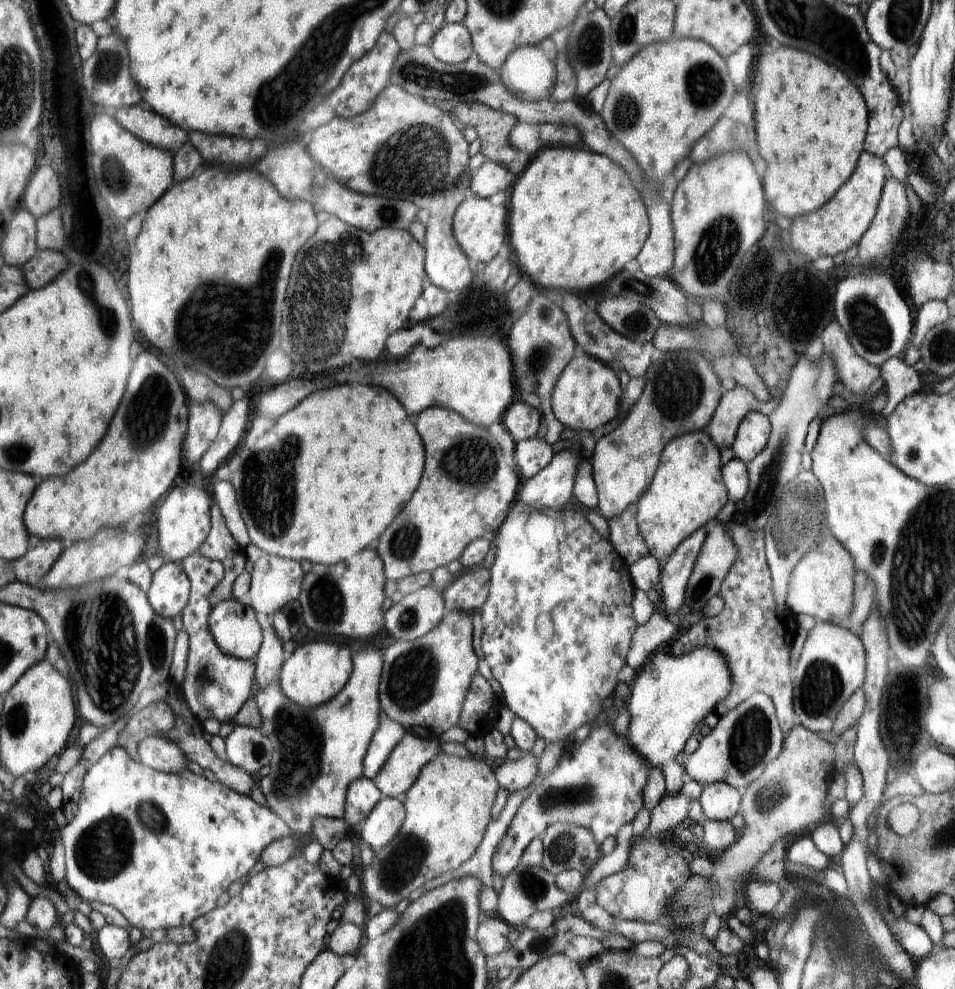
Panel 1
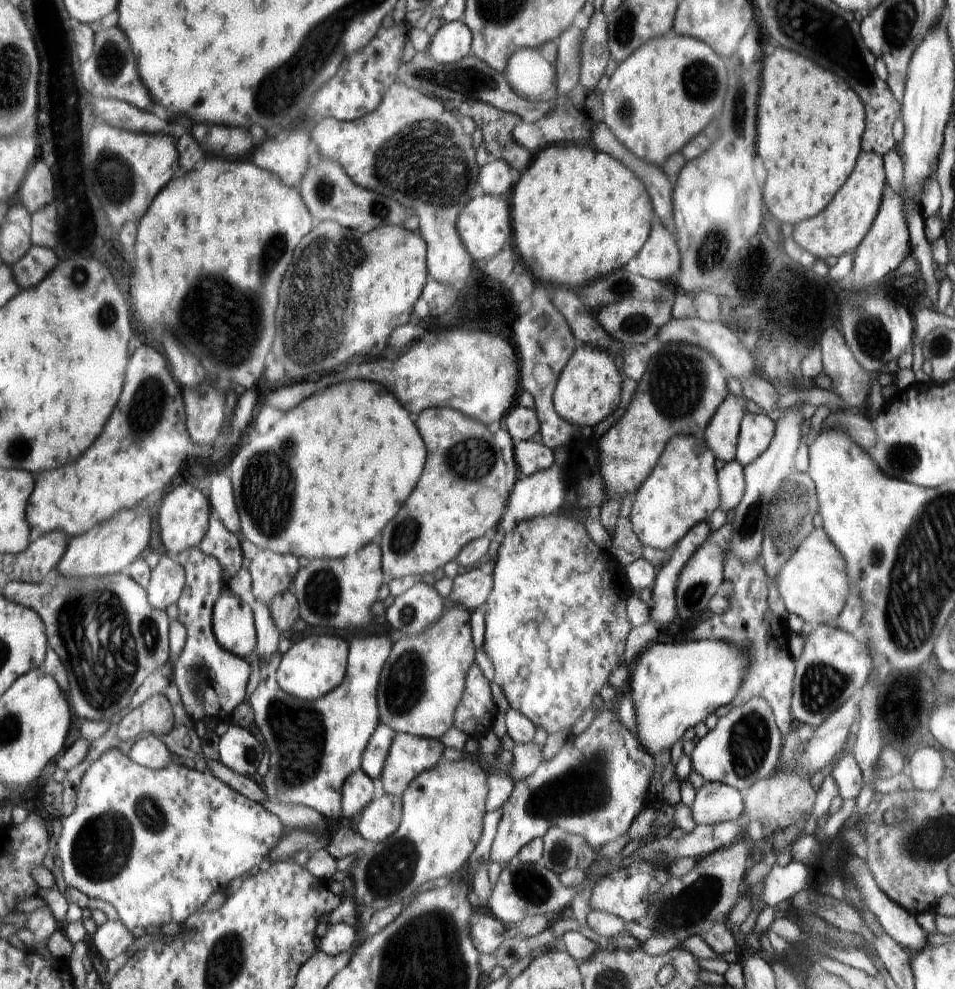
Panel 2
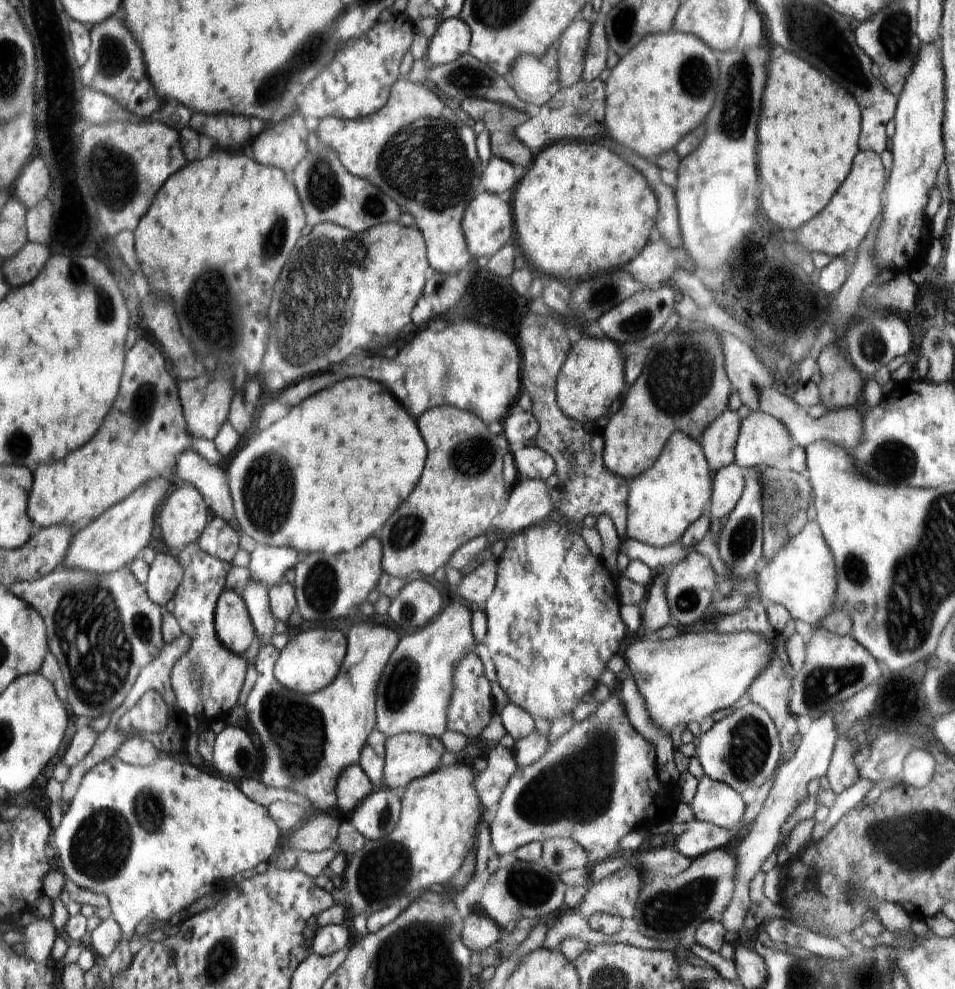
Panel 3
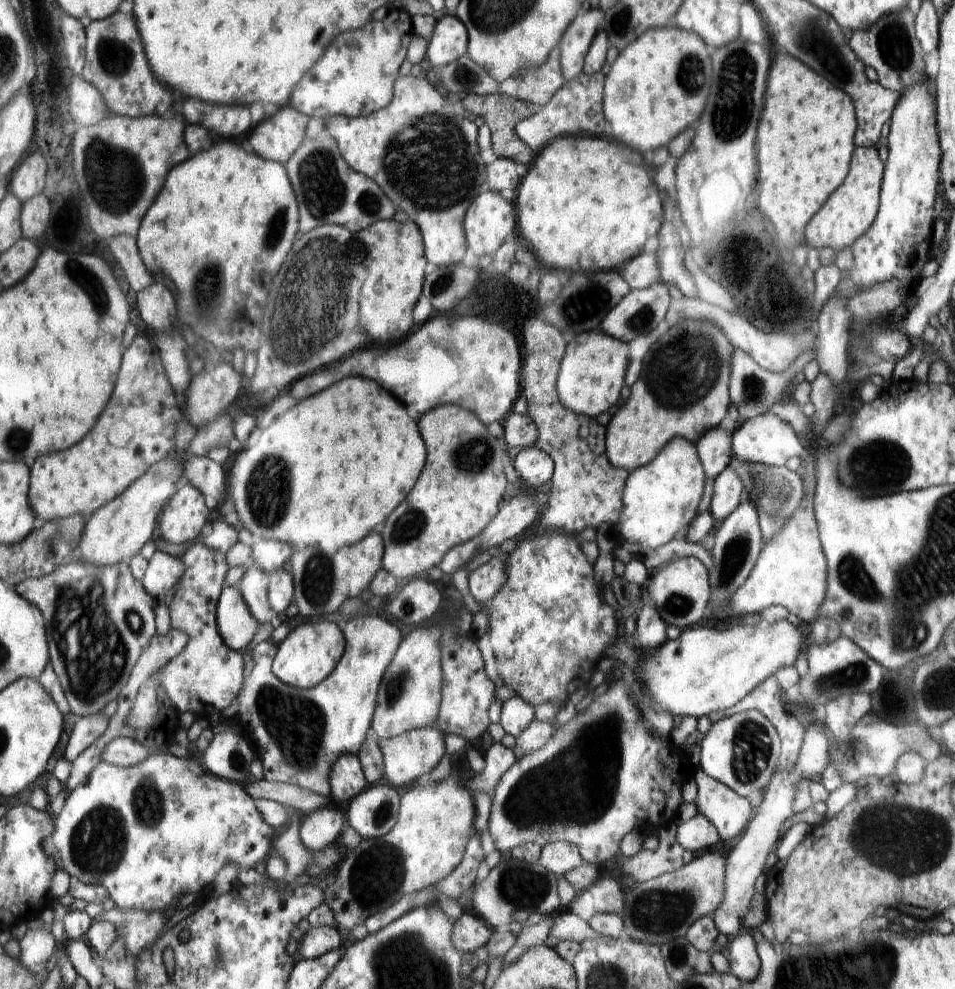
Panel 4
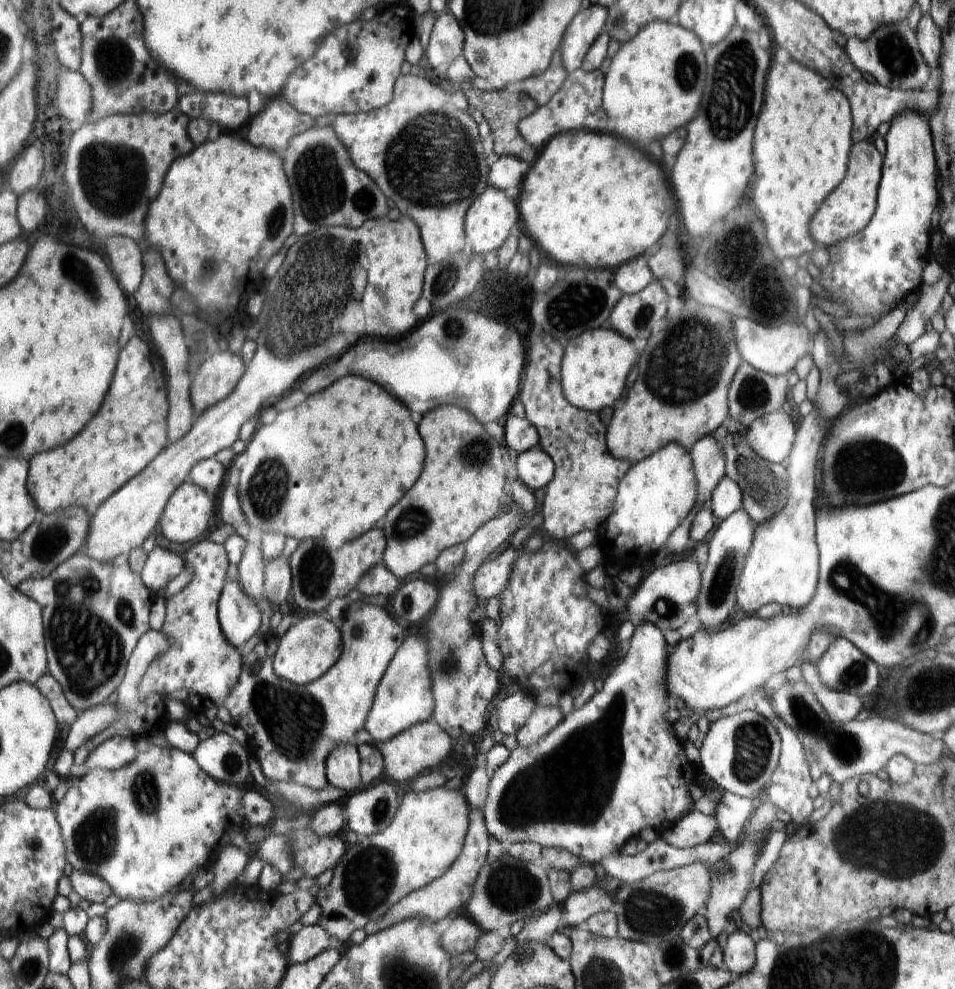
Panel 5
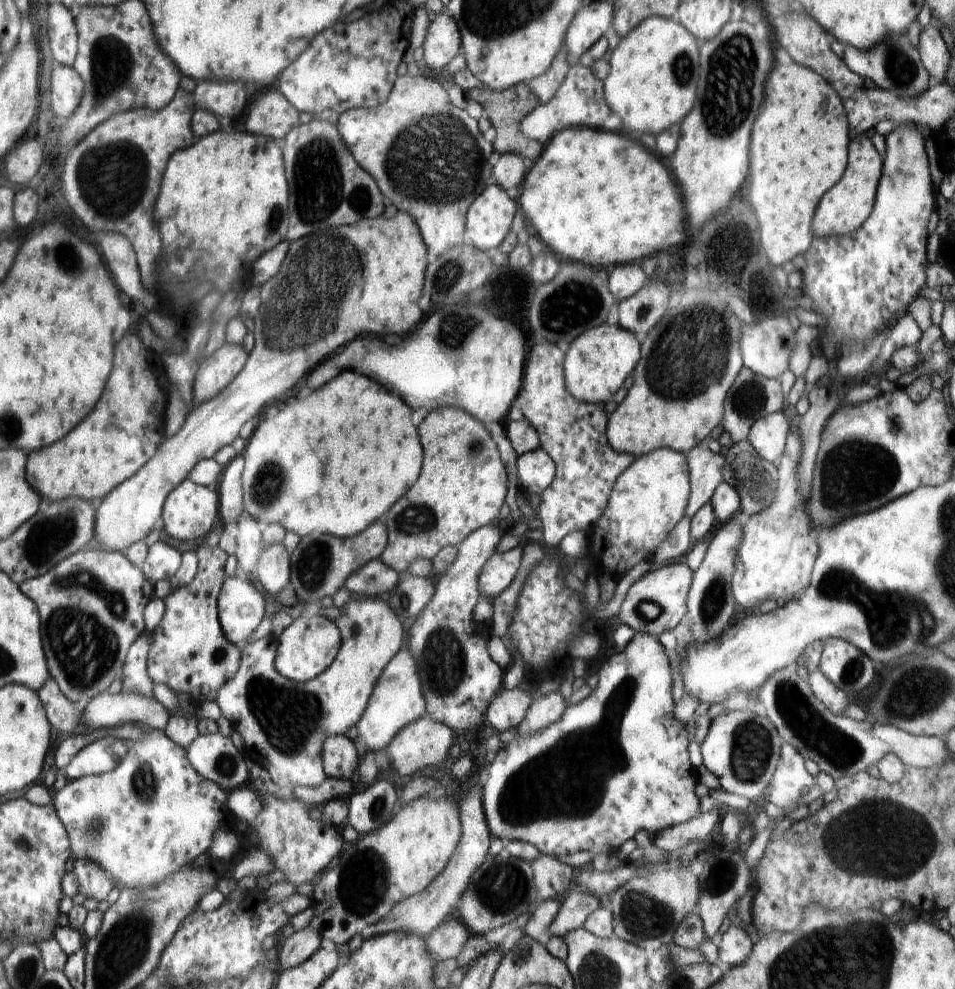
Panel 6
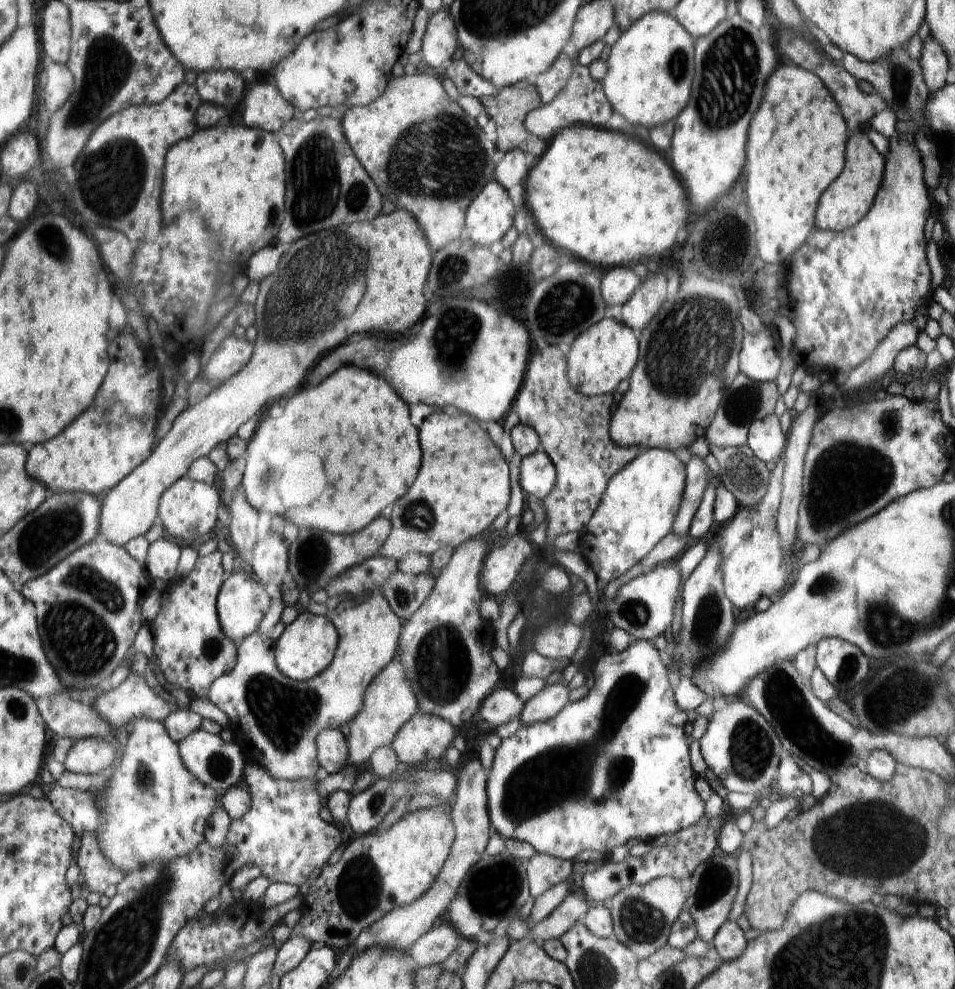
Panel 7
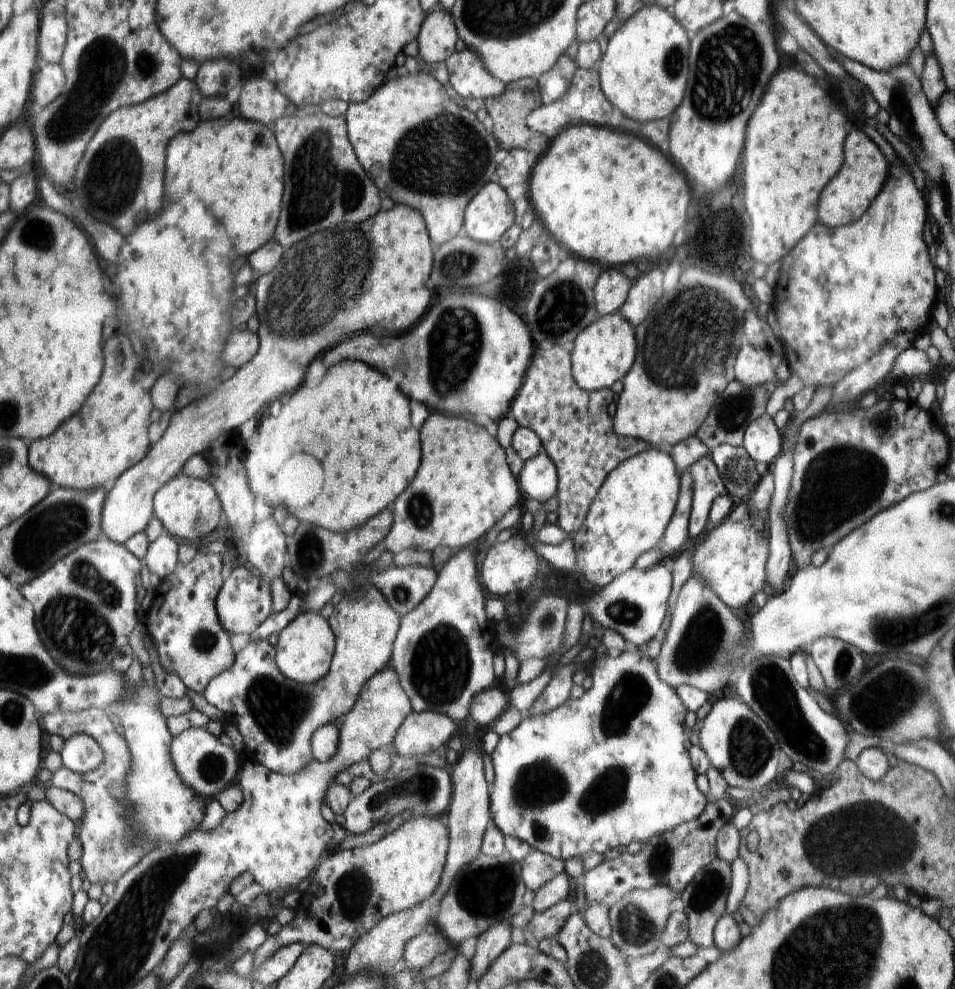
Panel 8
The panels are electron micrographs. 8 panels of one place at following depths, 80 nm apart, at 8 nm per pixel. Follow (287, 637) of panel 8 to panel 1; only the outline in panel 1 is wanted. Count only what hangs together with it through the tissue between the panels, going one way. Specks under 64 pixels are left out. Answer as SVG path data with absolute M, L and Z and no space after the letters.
M308 642L304 646L296 647L288 660L284 661L279 674L281 691L292 702L300 706L314 709L333 700L347 685L353 674L353 659L346 646L336 646L329 642Z

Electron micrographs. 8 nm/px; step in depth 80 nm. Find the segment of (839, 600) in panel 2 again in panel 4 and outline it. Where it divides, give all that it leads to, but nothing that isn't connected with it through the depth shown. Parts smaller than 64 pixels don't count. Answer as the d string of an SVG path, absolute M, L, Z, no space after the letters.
M800 506L781 531L771 539L764 541L759 557L752 567L750 576L745 583L736 590L730 600L730 606L734 612L740 615L760 613L771 604L780 604L786 610L792 612L809 627L820 617L819 610L825 599L827 591L827 560L819 539L815 514L812 506Z

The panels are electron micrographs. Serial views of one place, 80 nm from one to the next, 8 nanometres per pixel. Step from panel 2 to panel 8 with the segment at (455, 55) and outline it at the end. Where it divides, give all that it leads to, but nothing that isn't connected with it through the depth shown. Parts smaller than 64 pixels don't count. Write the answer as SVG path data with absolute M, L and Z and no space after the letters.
M440 7L429 12L429 16L425 18L418 37L419 54L430 64L446 61L456 52L455 46L459 37L452 14Z

